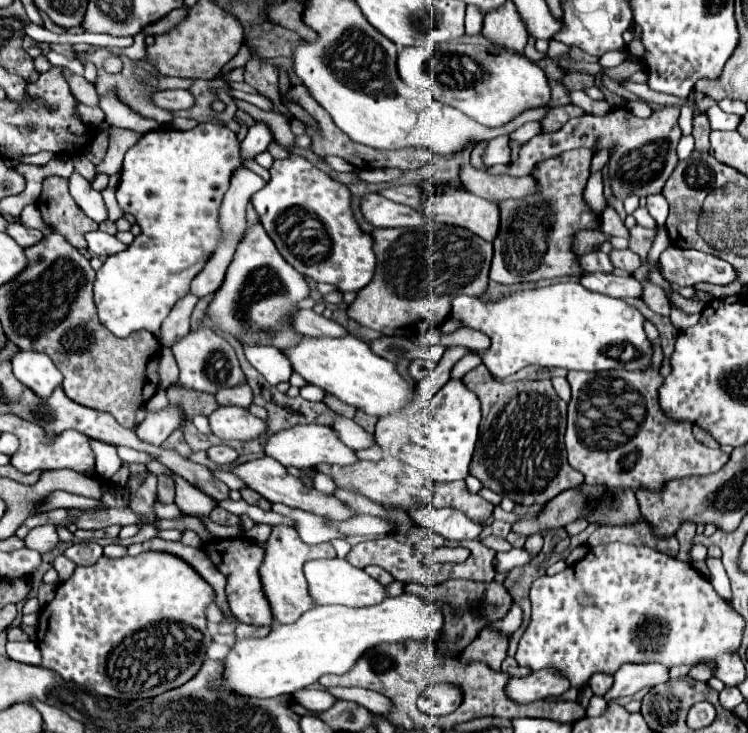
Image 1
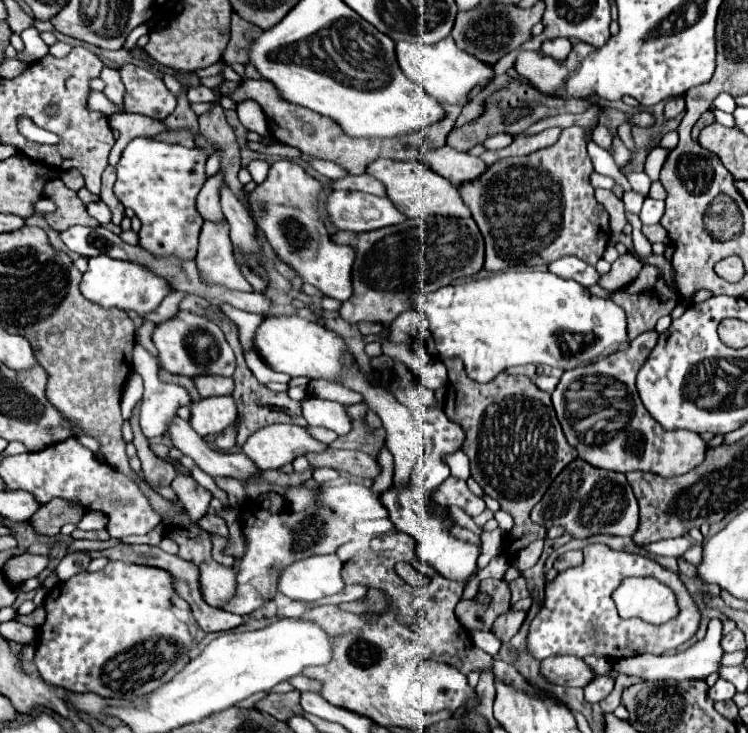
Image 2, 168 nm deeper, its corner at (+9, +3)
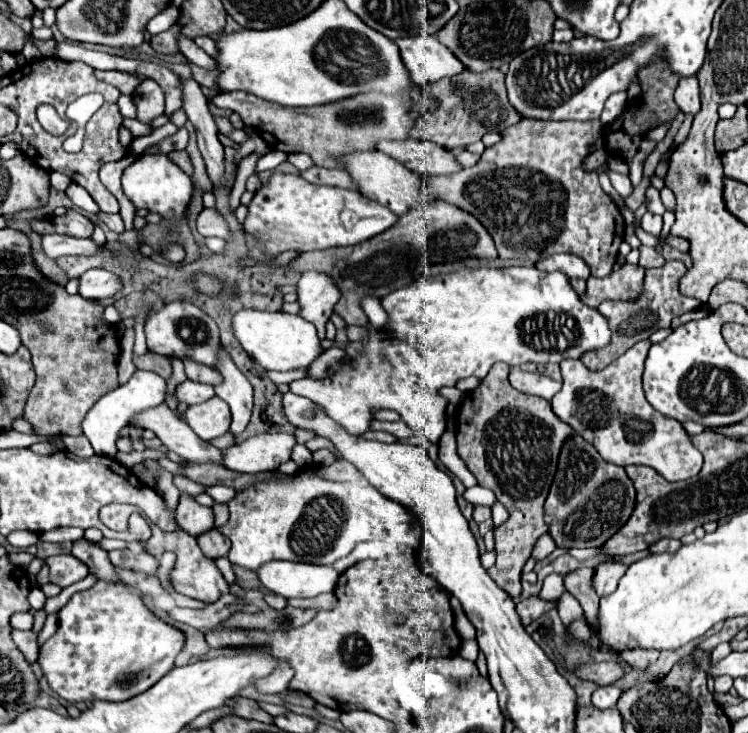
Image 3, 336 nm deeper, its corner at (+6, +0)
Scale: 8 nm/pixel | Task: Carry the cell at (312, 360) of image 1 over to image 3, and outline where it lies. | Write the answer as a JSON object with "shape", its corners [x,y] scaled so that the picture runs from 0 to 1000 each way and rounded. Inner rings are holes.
{"shape":[[[325,420],[311,431],[311,456],[333,488],[338,488],[338,494],[354,505],[381,508],[392,502],[410,502],[424,486],[429,486],[429,467],[421,445],[410,437],[402,437],[400,428]]]}

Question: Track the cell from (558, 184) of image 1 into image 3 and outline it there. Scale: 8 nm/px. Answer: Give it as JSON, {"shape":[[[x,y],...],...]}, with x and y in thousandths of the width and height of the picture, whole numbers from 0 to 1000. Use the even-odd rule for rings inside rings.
{"shape":[[[697,164],[689,172],[680,172],[670,180],[670,191],[654,199],[640,221],[632,229],[619,229],[606,237],[579,240],[566,237],[563,265],[603,276],[627,292],[651,311],[659,322],[670,355],[705,355],[715,360],[721,352],[731,352],[747,344],[761,344],[782,355],[790,368],[790,377],[809,379],[817,374],[825,355],[828,336],[836,325],[833,295],[825,278],[811,267],[803,254],[798,235],[777,232],[777,221],[787,213],[787,196],[803,186],[801,166],[713,166]]]}

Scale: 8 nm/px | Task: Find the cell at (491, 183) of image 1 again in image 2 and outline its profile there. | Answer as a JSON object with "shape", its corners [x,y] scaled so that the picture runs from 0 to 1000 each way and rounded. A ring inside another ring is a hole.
{"shape":[[[594,198],[583,206],[572,206],[570,220],[578,228],[578,233],[583,233],[607,252],[628,250],[644,241],[652,231],[652,225],[642,214],[607,206],[602,198]]]}

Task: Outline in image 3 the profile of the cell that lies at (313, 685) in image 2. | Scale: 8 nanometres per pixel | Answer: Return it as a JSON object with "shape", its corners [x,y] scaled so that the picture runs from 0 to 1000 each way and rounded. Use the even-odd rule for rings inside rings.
{"shape":[[[376,903],[360,922],[341,928],[338,936],[349,947],[373,947],[376,941],[384,941],[389,925],[392,925],[392,911],[384,903]]]}

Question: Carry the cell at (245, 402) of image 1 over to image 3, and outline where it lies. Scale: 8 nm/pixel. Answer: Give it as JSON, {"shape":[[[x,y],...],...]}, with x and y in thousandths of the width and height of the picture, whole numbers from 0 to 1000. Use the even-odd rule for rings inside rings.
{"shape":[[[247,488],[245,497],[247,497],[247,510],[253,518],[263,518],[263,521],[282,524],[282,527],[290,527],[290,521],[295,521],[295,510],[290,510],[290,505],[282,499],[263,497],[255,488]]]}

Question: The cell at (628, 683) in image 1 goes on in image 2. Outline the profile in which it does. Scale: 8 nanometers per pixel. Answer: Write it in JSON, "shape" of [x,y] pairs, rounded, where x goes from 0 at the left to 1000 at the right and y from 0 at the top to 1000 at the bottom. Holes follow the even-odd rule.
{"shape":[[[949,844],[947,850],[947,864],[939,874],[928,877],[925,883],[904,891],[904,894],[853,894],[853,896],[842,896],[842,899],[826,899],[821,902],[821,915],[826,915],[829,921],[845,921],[845,924],[856,924],[861,929],[888,929],[888,926],[901,926],[901,929],[920,929],[920,926],[944,926],[949,918],[957,918],[963,913],[960,902],[965,896],[965,883],[963,883],[963,872],[965,872],[965,847],[963,844]]]}

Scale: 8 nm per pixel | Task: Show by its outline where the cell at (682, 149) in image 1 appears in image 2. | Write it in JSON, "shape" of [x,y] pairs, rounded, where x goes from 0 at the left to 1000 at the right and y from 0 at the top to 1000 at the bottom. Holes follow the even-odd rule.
{"shape":[[[881,199],[872,205],[866,211],[861,233],[868,240],[870,248],[881,247],[882,232],[893,211],[893,205]]]}

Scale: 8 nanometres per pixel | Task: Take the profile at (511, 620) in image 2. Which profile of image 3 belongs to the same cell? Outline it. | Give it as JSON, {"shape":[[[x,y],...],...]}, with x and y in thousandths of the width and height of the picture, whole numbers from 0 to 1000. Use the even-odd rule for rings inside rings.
{"shape":[[[707,813],[702,819],[694,819],[691,821],[691,835],[697,838],[697,846],[699,846],[699,854],[705,854],[707,849],[718,846],[723,838],[734,835],[737,829],[742,829],[745,821],[734,821],[734,819],[726,819],[721,813]]]}

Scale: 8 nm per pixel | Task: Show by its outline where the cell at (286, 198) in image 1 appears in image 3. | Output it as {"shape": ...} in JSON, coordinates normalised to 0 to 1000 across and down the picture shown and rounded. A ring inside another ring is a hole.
{"shape":[[[408,371],[397,385],[397,401],[402,417],[400,431],[424,447],[426,464],[434,464],[434,442],[440,439],[453,407],[451,390],[445,390],[445,382],[437,374]]]}

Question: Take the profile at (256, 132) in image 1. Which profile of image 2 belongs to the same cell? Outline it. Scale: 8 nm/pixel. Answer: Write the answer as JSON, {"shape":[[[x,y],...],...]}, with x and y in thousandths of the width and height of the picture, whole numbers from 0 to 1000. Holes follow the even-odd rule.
{"shape":[[[297,228],[289,239],[283,239],[273,250],[270,261],[265,263],[262,282],[265,282],[265,288],[267,288],[267,293],[273,299],[281,299],[281,302],[294,302],[297,299],[297,288],[294,288],[294,255],[299,250],[299,236],[302,233]]]}

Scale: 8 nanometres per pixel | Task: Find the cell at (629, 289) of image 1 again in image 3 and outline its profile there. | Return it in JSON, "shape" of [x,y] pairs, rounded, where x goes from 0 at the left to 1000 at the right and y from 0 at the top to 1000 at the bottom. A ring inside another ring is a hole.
{"shape":[[[739,347],[734,352],[721,355],[715,366],[729,371],[753,371],[758,379],[785,382],[790,377],[787,363],[782,363],[782,357],[777,357],[777,352],[771,352],[769,347]]]}

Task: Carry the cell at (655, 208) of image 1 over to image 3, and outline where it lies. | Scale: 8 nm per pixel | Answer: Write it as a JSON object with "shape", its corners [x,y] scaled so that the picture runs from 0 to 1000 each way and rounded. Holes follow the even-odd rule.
{"shape":[[[862,289],[857,295],[857,311],[865,317],[865,319],[873,319],[873,322],[881,322],[884,319],[884,311],[886,311],[886,297],[884,295],[876,295],[870,289]]]}

